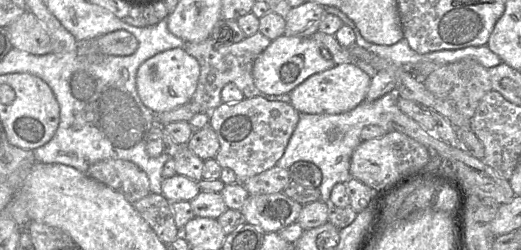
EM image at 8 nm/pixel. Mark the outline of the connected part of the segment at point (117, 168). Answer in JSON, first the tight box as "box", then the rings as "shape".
{"box":[86,160,151,204],"shape":[[[101,160],[90,165],[86,174],[121,193],[132,204],[151,192],[146,173],[128,160]]]}

